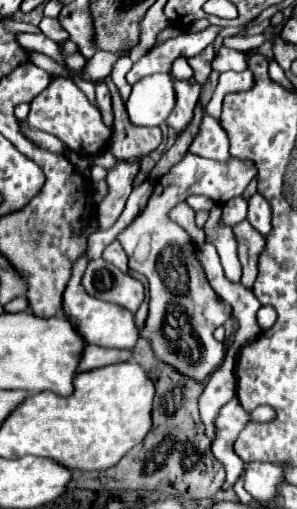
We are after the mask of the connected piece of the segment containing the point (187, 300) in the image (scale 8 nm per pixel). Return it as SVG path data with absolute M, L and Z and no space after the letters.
M186 153L156 181L140 217L136 217L136 221L132 221L118 235L118 241L130 259L130 269L144 273L150 283L150 311L140 337L150 341L158 361L200 383L224 363L224 343L216 341L212 333L230 319L232 309L216 299L206 273L196 259L196 247L192 245L188 233L170 221L168 213L190 195L206 195L204 191L208 191L208 197L224 197L226 203L228 199L242 195L254 175L256 167L252 161L242 161L236 157L230 157L228 161L214 161Z

